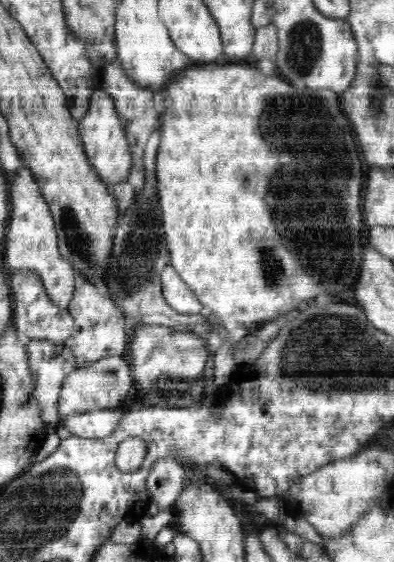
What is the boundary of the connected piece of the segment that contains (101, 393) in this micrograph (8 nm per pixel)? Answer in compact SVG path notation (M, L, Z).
M114 355L101 358L91 365L86 363L81 367L75 367L62 383L57 406L60 420L71 414L118 408L136 382L128 357Z

